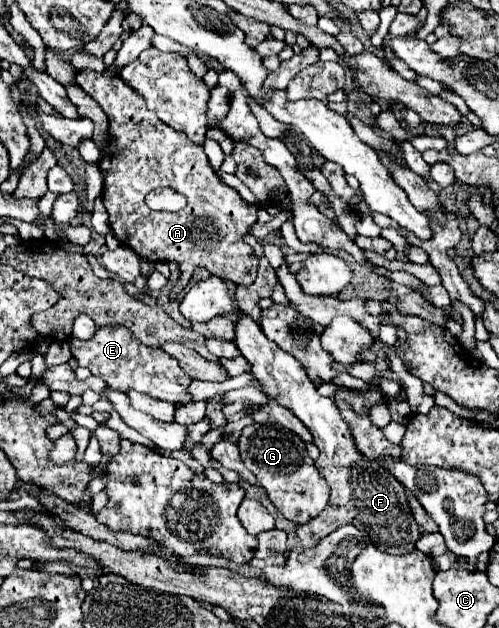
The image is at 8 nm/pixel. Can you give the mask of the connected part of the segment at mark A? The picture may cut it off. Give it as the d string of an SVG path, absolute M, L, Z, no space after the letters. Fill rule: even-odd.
M92 70L78 72L75 82L88 94L92 96L100 108L108 116L108 146L102 150L102 158L98 162L98 168L104 176L104 190L102 190L102 202L108 212L108 222L122 246L128 246L134 250L140 258L148 258L152 262L176 262L180 268L180 278L170 290L170 300L176 300L178 294L186 288L196 268L206 268L212 276L218 276L222 280L228 280L232 284L250 286L256 280L258 260L252 258L252 248L244 242L244 236L248 234L250 226L258 220L258 208L244 202L240 194L226 186L218 174L212 170L204 148L196 146L192 140L188 140L186 134L176 132L174 128L160 122L148 108L140 94L136 94L134 88L130 88L122 78L108 70L108 74L98 74ZM154 188L172 188L178 194L186 196L188 204L186 208L178 212L152 212L144 198Z

